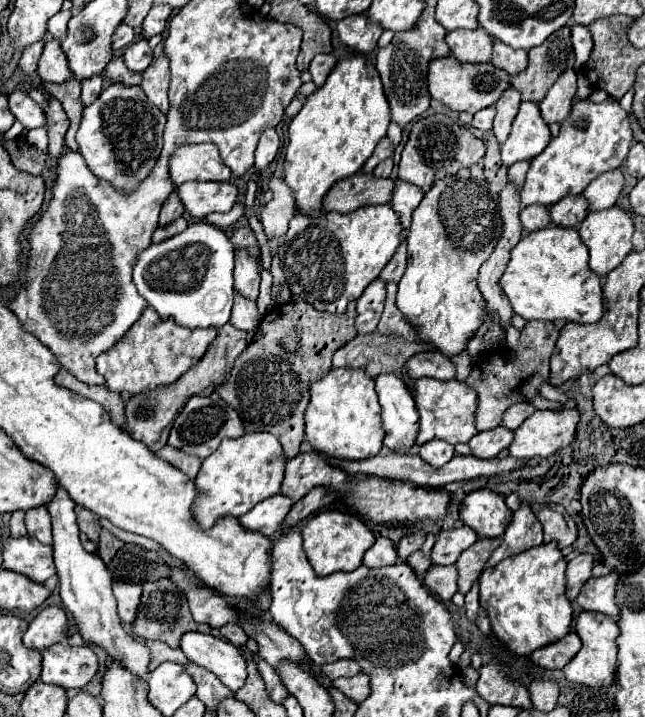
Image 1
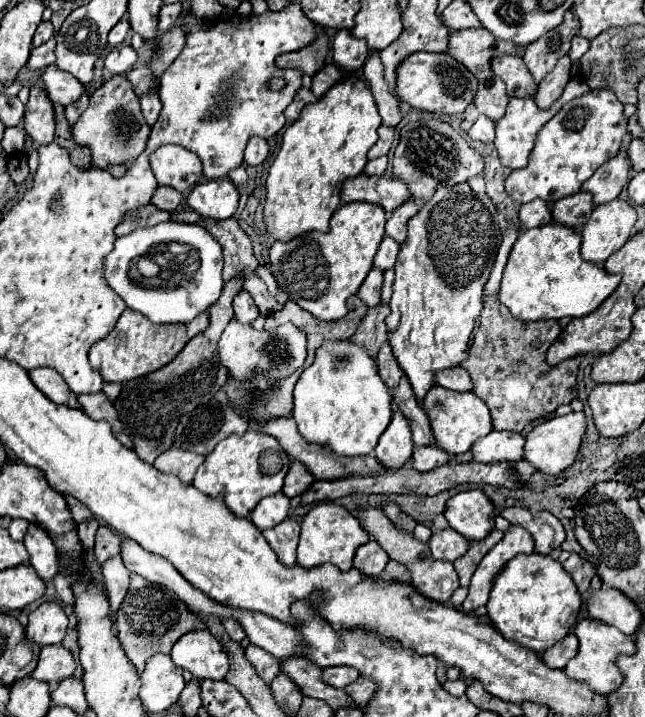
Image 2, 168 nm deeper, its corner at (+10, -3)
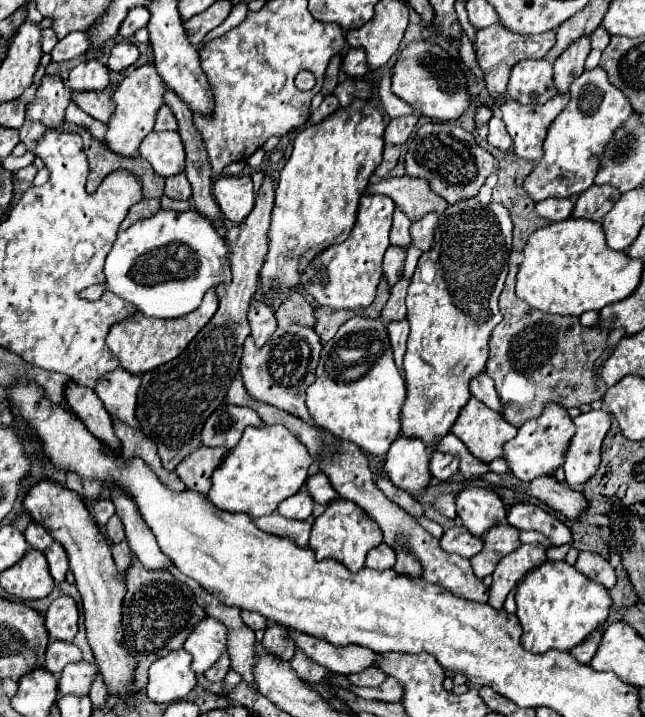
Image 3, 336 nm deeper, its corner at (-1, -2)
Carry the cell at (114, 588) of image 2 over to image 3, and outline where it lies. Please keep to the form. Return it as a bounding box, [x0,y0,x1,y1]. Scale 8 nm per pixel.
[111,542,133,574]

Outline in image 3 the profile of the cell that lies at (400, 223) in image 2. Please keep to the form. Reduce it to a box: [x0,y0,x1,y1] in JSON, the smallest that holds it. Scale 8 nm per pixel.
[411,214,437,252]

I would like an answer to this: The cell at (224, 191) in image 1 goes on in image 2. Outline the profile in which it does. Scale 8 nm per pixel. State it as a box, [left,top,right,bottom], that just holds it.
[188,179,240,221]

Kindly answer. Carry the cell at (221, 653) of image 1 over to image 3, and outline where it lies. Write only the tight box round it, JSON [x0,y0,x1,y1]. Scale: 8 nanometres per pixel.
[185,618,227,674]

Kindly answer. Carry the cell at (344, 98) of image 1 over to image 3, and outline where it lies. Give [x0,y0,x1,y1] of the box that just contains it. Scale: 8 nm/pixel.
[259,100,385,308]

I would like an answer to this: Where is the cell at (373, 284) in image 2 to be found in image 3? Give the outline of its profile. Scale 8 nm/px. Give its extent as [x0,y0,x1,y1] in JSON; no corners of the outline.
[383,246,405,288]

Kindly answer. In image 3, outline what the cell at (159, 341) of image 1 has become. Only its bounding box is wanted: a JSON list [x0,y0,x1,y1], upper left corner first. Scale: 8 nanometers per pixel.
[107,290,217,374]

